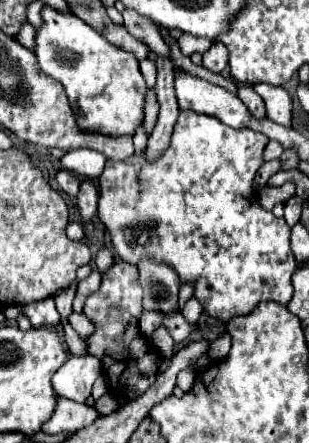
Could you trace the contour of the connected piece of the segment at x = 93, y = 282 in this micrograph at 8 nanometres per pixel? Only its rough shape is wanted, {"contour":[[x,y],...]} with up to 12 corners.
{"contour":[[93,270],[79,282],[73,312],[83,312],[87,296],[101,284],[101,272]]}

